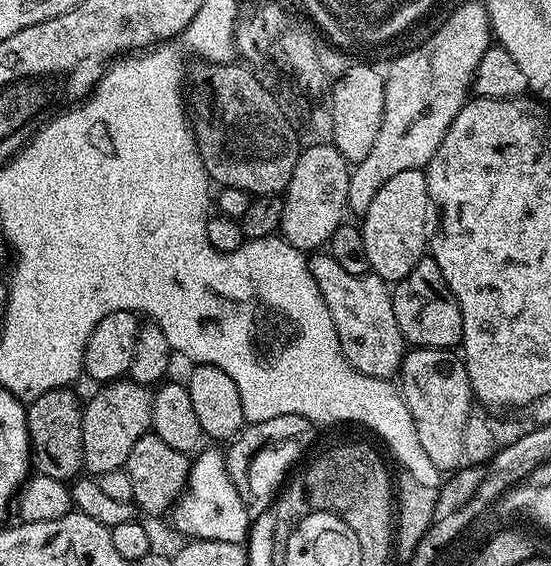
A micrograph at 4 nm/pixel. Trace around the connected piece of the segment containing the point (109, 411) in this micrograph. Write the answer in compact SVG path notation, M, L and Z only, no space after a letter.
M117 380L101 385L98 390L82 406L82 456L84 470L92 476L123 470L134 444L152 428L153 391L149 387L131 380Z

